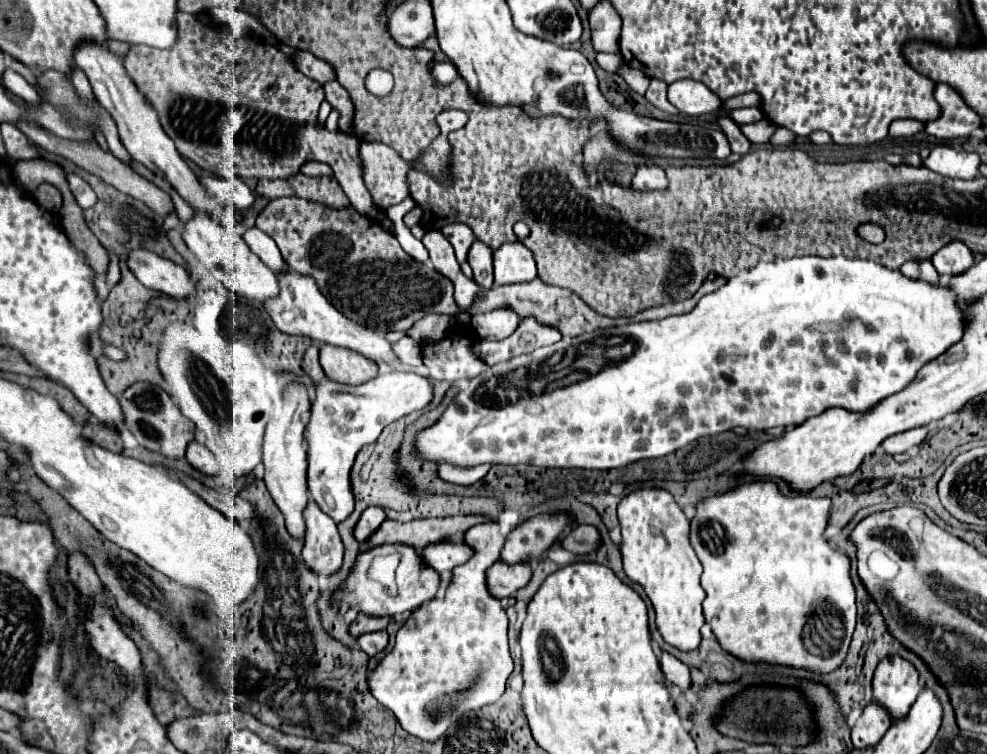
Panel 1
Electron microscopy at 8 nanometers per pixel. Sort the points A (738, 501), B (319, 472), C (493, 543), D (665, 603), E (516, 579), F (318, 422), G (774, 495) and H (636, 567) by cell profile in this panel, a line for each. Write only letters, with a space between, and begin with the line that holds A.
A G
B F
C
D H
E

